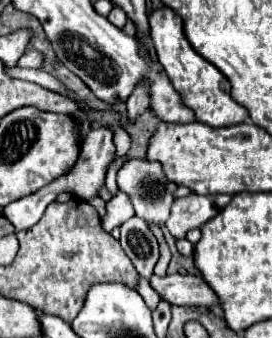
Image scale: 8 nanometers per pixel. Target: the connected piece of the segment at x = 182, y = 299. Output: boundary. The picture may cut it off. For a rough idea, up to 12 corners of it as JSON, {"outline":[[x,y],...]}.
{"outline":[[153,274],[149,284],[169,304],[219,304],[199,276]]}

